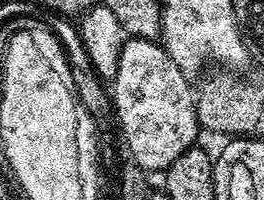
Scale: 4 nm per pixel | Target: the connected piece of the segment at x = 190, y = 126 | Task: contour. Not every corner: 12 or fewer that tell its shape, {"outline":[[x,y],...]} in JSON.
{"outline":[[160,41],[121,47],[111,106],[125,150],[164,172],[195,145],[197,104]]}

